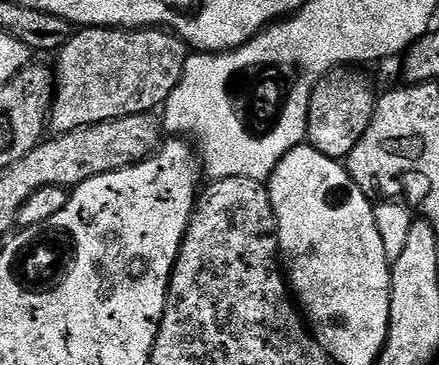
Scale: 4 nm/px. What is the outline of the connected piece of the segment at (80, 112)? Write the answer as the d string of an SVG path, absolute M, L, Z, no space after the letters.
M83 27L72 32L71 38L58 50L59 62L53 65L55 74L55 100L51 103L49 129L52 134L77 131L77 127L89 127L109 119L128 117L134 113L151 113L169 99L173 87L177 87L184 74L185 63L190 56L187 43L174 33L158 27L146 29L96 29Z

